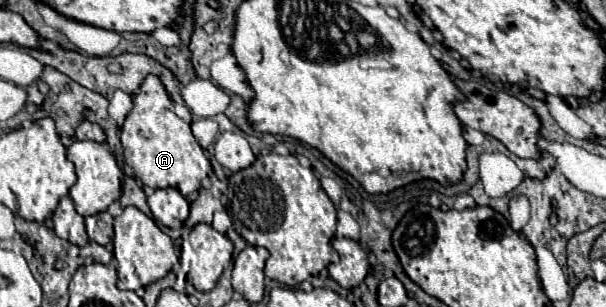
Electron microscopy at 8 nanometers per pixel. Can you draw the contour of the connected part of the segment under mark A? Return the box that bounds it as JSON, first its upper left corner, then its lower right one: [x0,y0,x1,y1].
[121,76,211,196]

